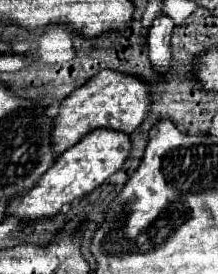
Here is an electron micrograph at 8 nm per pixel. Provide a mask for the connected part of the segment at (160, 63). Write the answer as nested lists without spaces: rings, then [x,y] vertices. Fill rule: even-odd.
[[[167,16],[155,18],[153,26],[149,30],[147,48],[149,48],[149,60],[157,74],[165,74],[171,68],[173,56],[171,56],[171,32],[175,28],[175,22]]]

